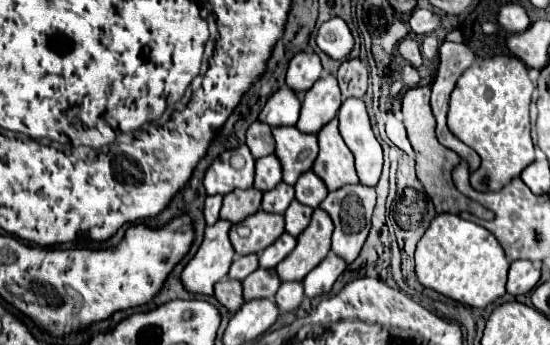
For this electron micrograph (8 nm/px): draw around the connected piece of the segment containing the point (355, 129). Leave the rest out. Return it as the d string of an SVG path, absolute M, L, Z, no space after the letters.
M347 98L339 108L337 120L341 138L355 156L359 182L365 186L377 186L383 166L383 150L371 130L365 102Z

